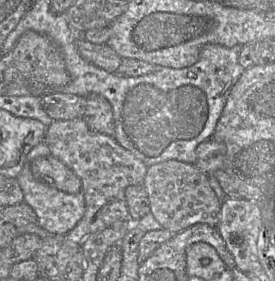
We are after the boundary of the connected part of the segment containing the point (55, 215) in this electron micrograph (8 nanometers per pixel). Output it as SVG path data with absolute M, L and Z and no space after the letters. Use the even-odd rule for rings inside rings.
M42 141L28 153L26 162L16 178L23 192L23 202L28 204L37 216L37 223L49 234L66 235L81 220L85 212L85 200L82 192L69 194L37 181L30 168L31 162L40 157L49 156L50 150Z

